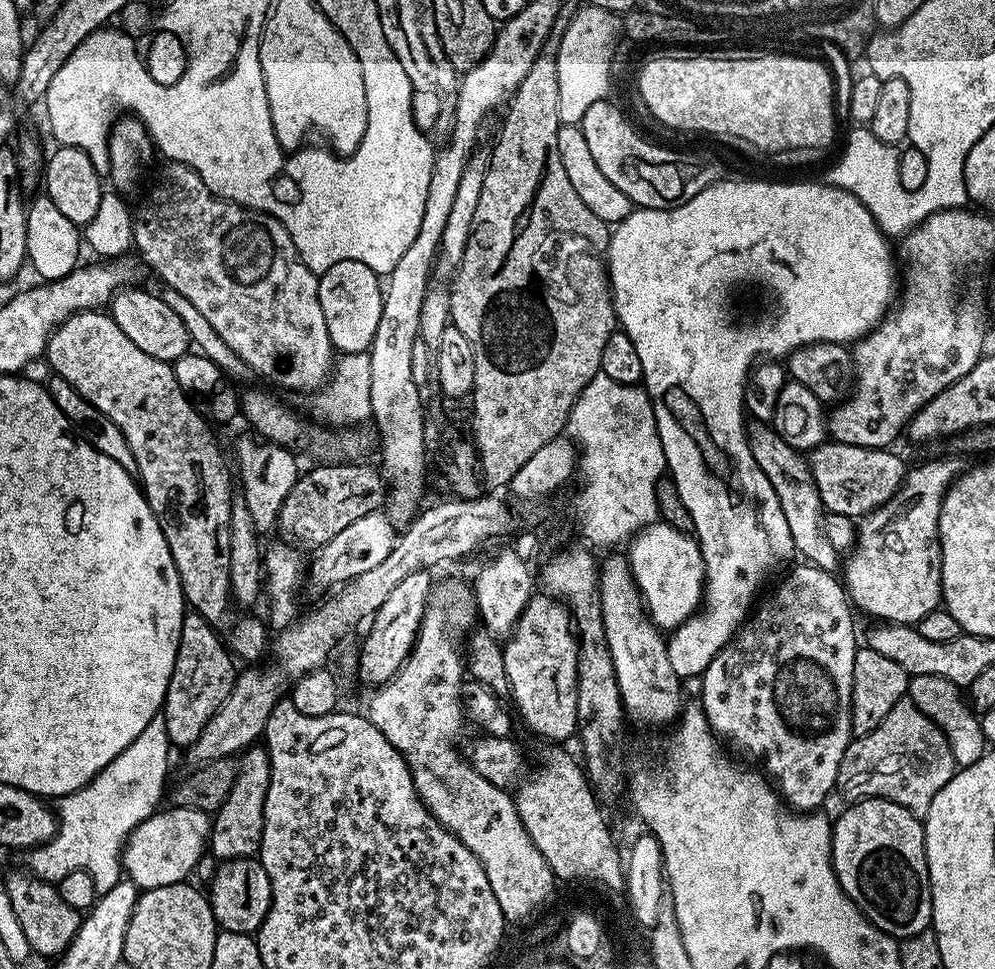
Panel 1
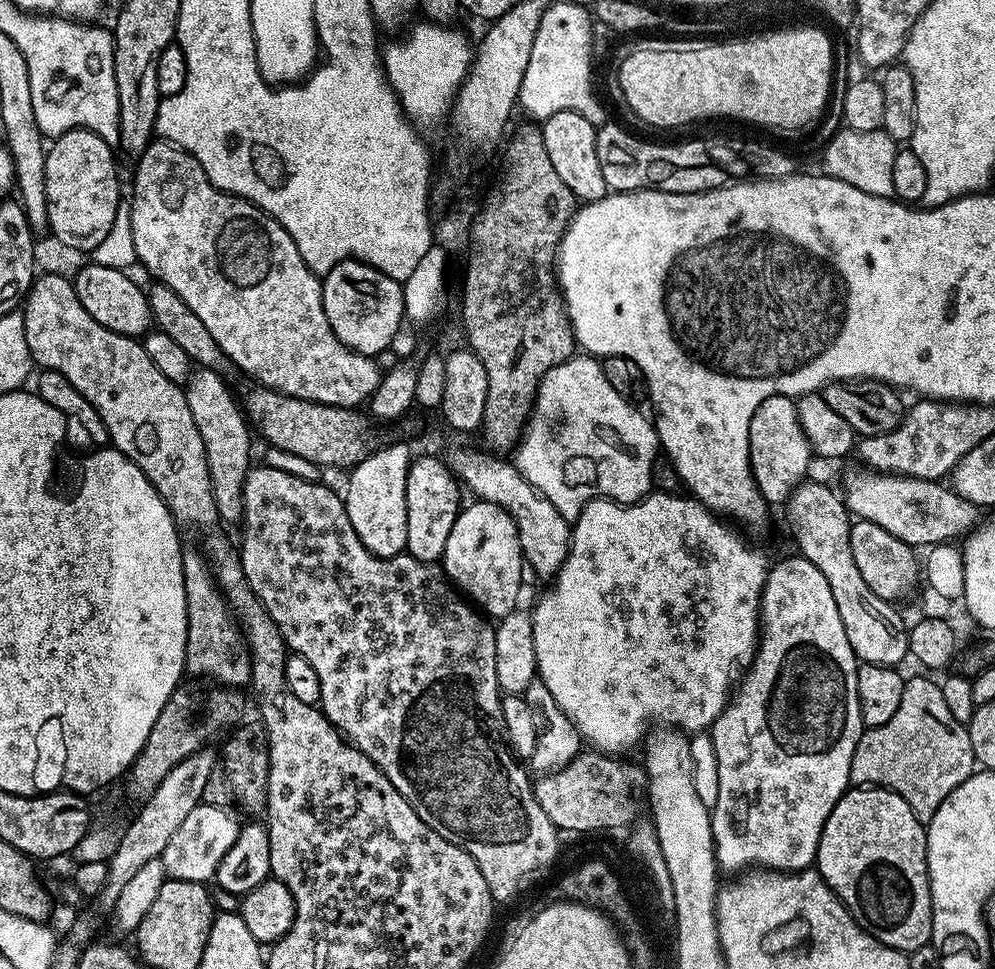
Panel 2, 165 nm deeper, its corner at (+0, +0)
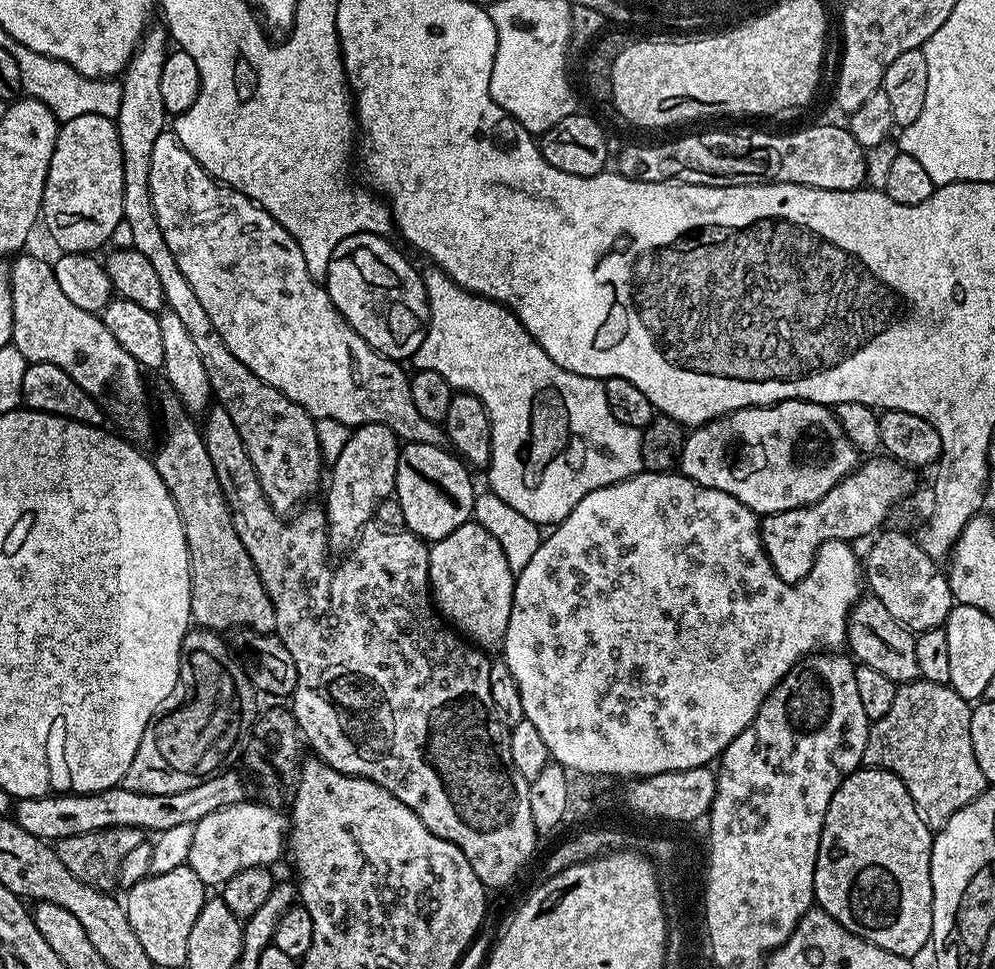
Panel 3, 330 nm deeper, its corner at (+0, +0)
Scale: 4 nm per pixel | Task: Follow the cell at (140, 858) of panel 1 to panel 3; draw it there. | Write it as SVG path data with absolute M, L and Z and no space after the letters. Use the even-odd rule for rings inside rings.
M245 802L214 810L196 824L187 867L202 878L205 886L222 886L234 874L247 868L272 866L286 848L286 816L263 802Z

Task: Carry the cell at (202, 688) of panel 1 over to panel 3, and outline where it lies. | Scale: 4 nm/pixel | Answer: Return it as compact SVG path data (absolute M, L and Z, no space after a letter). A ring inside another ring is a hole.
M164 390L160 396L160 416L164 419L164 437L160 440L160 449L154 455L154 463L162 482L166 482L184 523L190 562L190 610L193 621L199 627L209 630L248 628L252 632L275 633L274 606L262 586L262 578L258 578L258 570L250 554L246 554L246 546L242 546L242 538L238 538L238 530L234 530L228 499L224 497L218 474L214 474L214 462L206 450L197 421L196 424L192 421L195 419L171 390Z

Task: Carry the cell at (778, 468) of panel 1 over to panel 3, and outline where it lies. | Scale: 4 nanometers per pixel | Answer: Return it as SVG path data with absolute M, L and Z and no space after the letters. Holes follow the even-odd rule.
M871 594L861 595L852 612L848 615L848 639L847 647L852 647L851 655L857 661L874 670L886 674L886 678L897 682L915 680L920 675L918 670L918 658L914 658L914 646L916 636L903 628L898 621L878 602L878 598Z

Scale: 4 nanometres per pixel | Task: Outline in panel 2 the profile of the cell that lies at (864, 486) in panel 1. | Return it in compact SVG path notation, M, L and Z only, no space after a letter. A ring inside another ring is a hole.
M854 468L844 476L842 499L849 513L857 519L875 522L882 529L890 530L890 534L894 534L894 538L902 538L902 542L913 546L956 542L967 537L979 523L979 505L962 498L955 489L941 481L860 468Z

